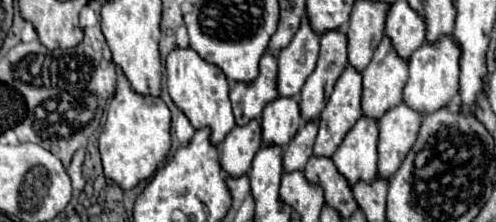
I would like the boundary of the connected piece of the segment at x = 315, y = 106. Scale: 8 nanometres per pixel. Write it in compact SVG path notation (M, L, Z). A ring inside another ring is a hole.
M327 30L321 36L321 52L317 68L301 90L301 116L313 120L325 108L333 86L347 66L347 34L343 30Z

